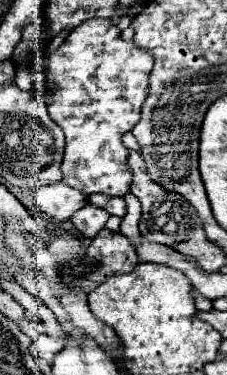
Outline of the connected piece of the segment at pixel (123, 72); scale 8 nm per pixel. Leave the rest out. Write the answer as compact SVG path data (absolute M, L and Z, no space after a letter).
M90 18L90 20L84 20L80 26L76 26L70 36L64 40L64 44L60 48L56 48L54 52L50 54L42 54L42 66L44 66L44 74L46 74L46 92L44 92L44 102L48 104L48 110L50 110L50 116L52 120L64 130L66 134L66 152L64 152L64 160L62 160L62 174L64 174L64 182L80 192L84 192L86 196L90 194L108 194L108 196L126 196L130 192L130 182L132 182L132 170L128 168L128 154L130 150L122 144L122 134L126 132L132 132L132 128L140 122L140 110L142 110L142 104L148 96L148 76L152 72L152 66L154 66L154 56L142 48L138 48L132 40L122 40L120 38L120 28L116 26L116 22L108 20L108 18Z

